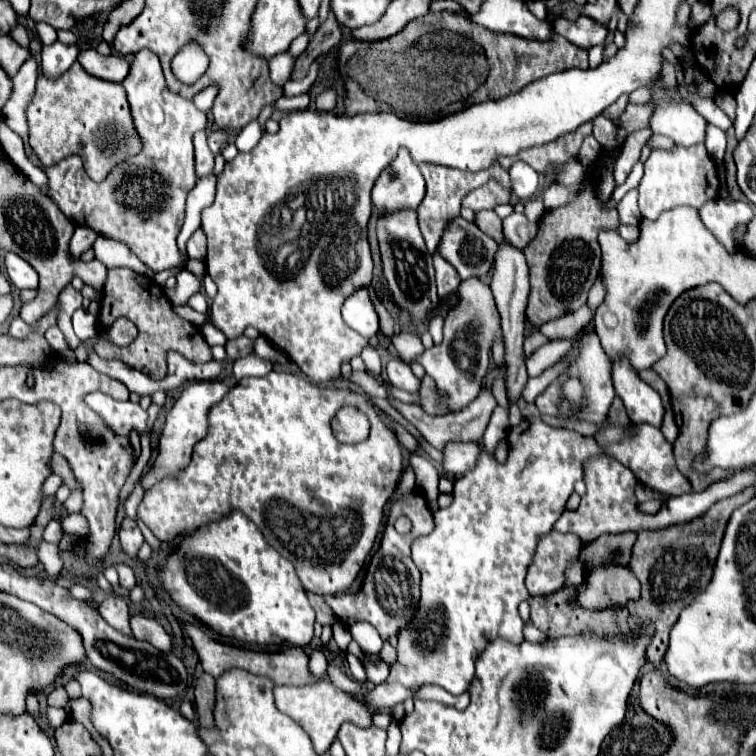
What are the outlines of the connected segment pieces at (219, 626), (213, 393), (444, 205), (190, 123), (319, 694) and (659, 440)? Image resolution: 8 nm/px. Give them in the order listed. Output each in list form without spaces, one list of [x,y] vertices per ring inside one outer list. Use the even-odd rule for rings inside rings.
[[[234,510],[234,514],[190,534],[162,564],[156,566],[156,572],[160,590],[164,590],[176,606],[224,638],[232,638],[242,644],[288,644],[304,648],[314,636],[314,610],[304,594],[294,564],[270,548],[262,532],[240,510]]]
[[[224,376],[220,380],[216,378],[216,380],[210,380],[210,382],[192,382],[182,390],[180,398],[170,408],[164,430],[160,434],[158,464],[154,466],[152,474],[142,476],[144,490],[148,490],[150,486],[154,486],[156,482],[160,482],[166,476],[174,476],[178,470],[182,470],[186,466],[186,462],[190,462],[194,444],[200,442],[202,438],[206,438],[206,434],[208,434],[208,412],[210,412],[210,408],[216,406],[226,396],[226,392],[230,392],[234,386],[236,386],[236,378],[234,376]]]
[[[422,162],[420,164],[420,170],[424,174],[424,180],[426,180],[426,196],[422,200],[422,204],[418,206],[418,226],[420,226],[420,232],[426,240],[426,248],[430,250],[430,254],[436,254],[438,252],[438,242],[448,226],[450,220],[454,220],[456,216],[460,216],[460,202],[462,198],[478,188],[478,186],[484,186],[490,178],[494,178],[498,184],[502,184],[510,194],[512,194],[512,184],[510,184],[510,174],[508,170],[504,170],[500,164],[498,166],[490,166],[490,170],[480,170],[480,172],[462,172],[462,170],[456,170],[456,168],[446,168],[446,166],[434,166],[434,164],[428,164],[428,162]]]
[[[152,50],[134,54],[130,72],[124,78],[124,88],[144,150],[130,162],[114,168],[100,184],[88,178],[78,156],[70,156],[52,168],[44,168],[50,188],[48,196],[76,224],[90,226],[100,234],[126,242],[152,272],[162,272],[184,260],[176,238],[184,222],[186,196],[198,180],[194,172],[192,136],[206,128],[206,114],[190,100],[184,100],[166,88],[160,60]]]
[[[320,678],[316,684],[308,684],[308,686],[276,686],[274,696],[276,696],[278,710],[288,714],[296,724],[300,724],[308,732],[318,754],[324,754],[330,748],[342,722],[354,722],[360,728],[372,726],[372,712],[366,710],[362,702],[354,700],[352,696],[336,688],[330,682],[330,678]]]
[[[668,408],[666,416],[664,416],[664,424],[662,424],[662,432],[660,429],[650,426],[649,424],[640,424],[637,426],[614,426],[608,424],[606,428],[602,428],[594,438],[598,442],[598,446],[604,446],[604,452],[610,458],[616,458],[618,462],[622,462],[624,466],[628,466],[636,478],[650,486],[652,490],[658,490],[660,494],[670,494],[670,496],[682,496],[692,492],[690,482],[678,472],[676,464],[674,464],[674,454],[672,454],[672,444],[678,436],[678,426],[674,422],[674,414]]]

